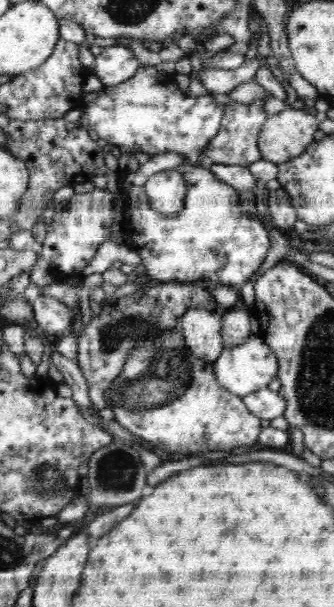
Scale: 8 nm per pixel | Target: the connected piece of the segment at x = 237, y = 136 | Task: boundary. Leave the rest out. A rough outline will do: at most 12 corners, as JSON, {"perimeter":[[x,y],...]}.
{"perimeter":[[262,98],[224,106],[222,126],[201,152],[208,166],[262,160]]}

